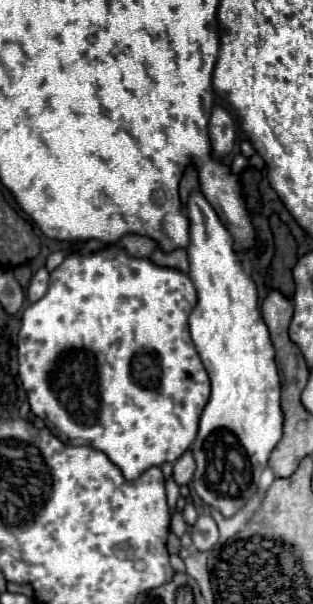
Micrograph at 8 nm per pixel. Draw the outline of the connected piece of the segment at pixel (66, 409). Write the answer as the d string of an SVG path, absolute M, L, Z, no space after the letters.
M114 245L90 255L80 253L68 255L62 261L62 265L58 265L58 269L50 273L50 287L46 295L40 301L26 307L26 311L22 313L22 327L18 333L18 363L20 363L20 379L28 393L30 411L36 417L40 417L64 445L88 445L98 451L104 451L110 457L110 461L114 461L122 469L122 475L128 481L138 479L150 467L160 467L162 463L174 463L182 453L186 453L186 449L190 449L192 441L196 439L198 419L210 395L208 373L198 357L198 351L188 331L188 317L196 301L198 301L196 289L188 279L188 275L176 269L158 267L148 259L134 259L126 255L124 249L118 249Z

